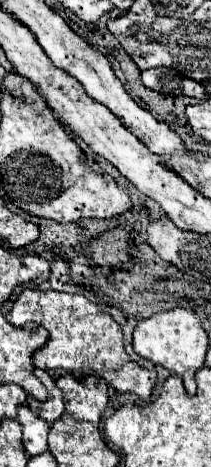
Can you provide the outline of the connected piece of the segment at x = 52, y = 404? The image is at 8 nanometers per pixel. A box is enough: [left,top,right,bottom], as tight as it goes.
[34,368,64,424]

